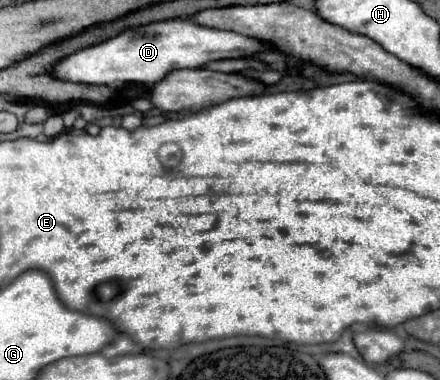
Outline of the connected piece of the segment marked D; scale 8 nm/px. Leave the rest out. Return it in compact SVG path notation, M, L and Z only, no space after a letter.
M170 19L170 21L160 21L160 23L150 23L142 25L136 29L124 29L116 37L110 37L98 45L90 45L86 49L80 49L68 57L62 57L54 67L52 75L62 81L74 81L74 83L88 83L88 85L112 85L116 81L120 83L142 83L142 85L152 85L156 79L164 79L168 71L174 69L198 69L210 61L218 59L238 59L238 57L248 57L256 51L266 51L268 45L262 41L244 37L234 31L218 31L218 29L208 29L190 23L188 19Z

